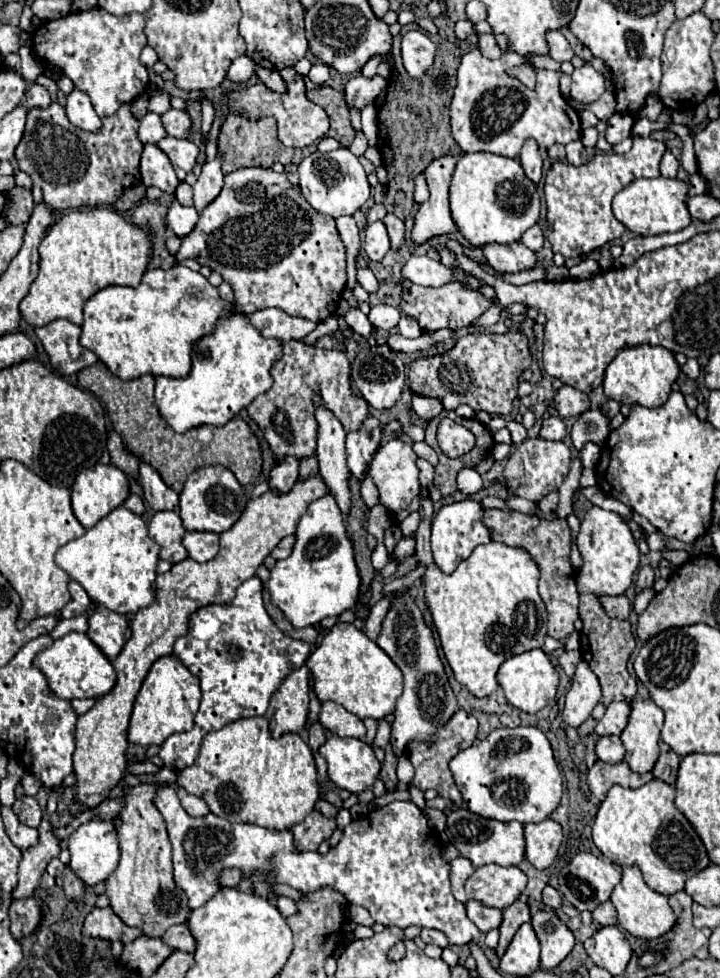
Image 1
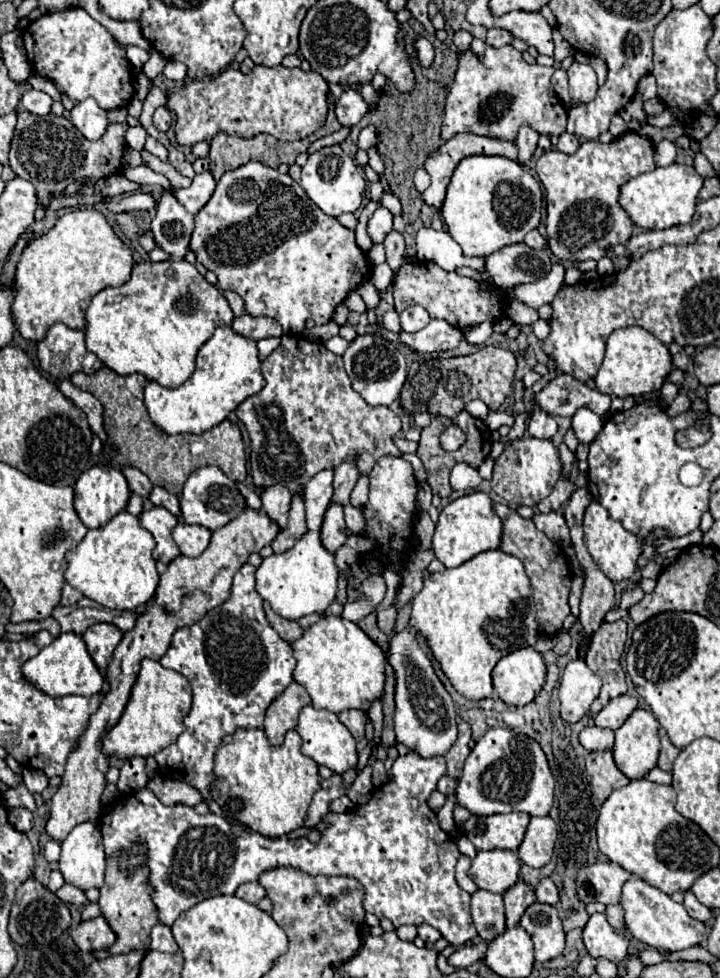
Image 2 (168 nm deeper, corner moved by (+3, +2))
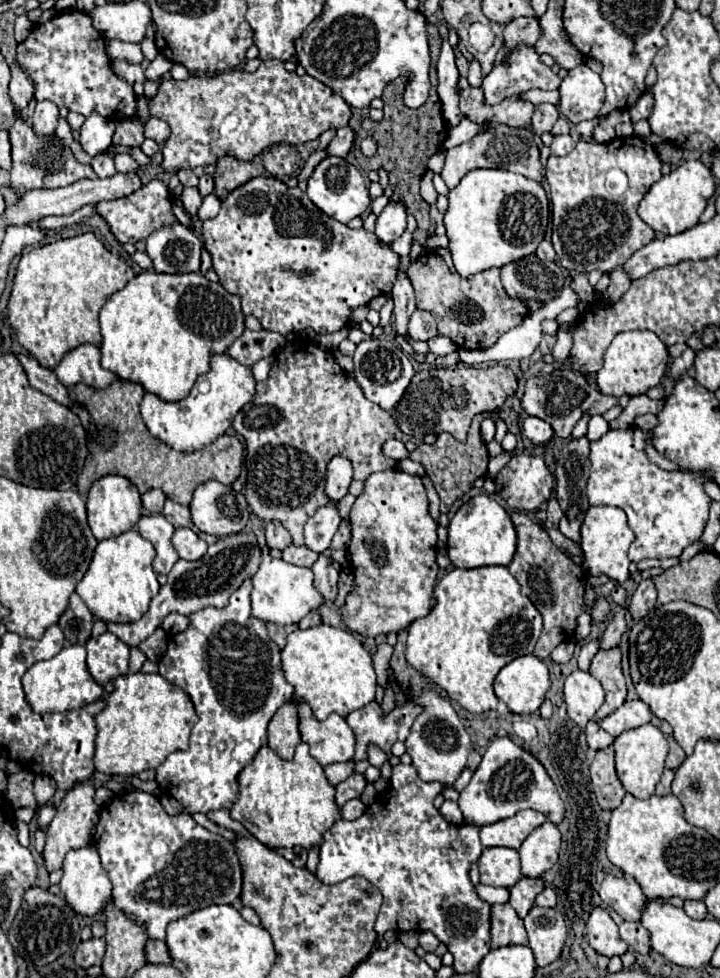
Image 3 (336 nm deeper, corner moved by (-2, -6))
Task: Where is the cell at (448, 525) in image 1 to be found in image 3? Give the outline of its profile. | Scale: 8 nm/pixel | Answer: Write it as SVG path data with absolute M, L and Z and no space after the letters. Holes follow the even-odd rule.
M486 494L470 498L448 524L448 556L454 568L480 568L480 566L508 566L516 552L516 530L506 510Z

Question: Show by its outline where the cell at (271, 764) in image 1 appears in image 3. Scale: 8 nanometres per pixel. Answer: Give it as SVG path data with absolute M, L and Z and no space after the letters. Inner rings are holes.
M300 742L292 760L282 760L272 748L262 746L254 760L238 774L240 796L232 804L230 814L254 838L270 848L312 848L322 842L326 828L340 818L334 804L334 786L324 776L322 766L308 754L308 744Z

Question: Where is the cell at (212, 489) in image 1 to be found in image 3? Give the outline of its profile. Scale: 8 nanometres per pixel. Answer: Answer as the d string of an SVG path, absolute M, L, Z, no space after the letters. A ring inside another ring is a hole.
M208 480L194 490L190 512L192 522L200 532L230 536L246 528L250 506L244 494L234 492L218 480Z

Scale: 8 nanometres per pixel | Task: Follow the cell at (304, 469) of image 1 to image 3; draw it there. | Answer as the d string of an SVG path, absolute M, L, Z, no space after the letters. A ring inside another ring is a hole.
M288 546L286 550L282 550L282 558L286 560L286 562L290 562L290 564L296 564L296 566L312 566L314 564L314 560L318 558L318 554L316 552L312 552L308 546Z

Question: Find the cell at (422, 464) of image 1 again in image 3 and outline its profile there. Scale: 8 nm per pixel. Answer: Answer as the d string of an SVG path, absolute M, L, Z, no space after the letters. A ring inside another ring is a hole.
M400 460L400 462L398 462L398 468L404 470L404 472L408 472L408 474L420 476L420 478L426 474L426 472L424 472L424 466L422 466L420 462L414 462L414 460Z

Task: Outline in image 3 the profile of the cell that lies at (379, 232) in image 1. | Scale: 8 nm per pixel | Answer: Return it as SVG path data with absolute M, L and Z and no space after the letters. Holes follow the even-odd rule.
M388 204L376 222L376 236L380 242L390 244L406 230L406 210L400 204Z

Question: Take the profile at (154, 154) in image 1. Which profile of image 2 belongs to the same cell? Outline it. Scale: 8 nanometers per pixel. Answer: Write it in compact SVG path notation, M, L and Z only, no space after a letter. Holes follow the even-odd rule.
M163 192L157 214L151 220L151 232L155 238L155 244L167 252L173 258L183 258L191 232L193 232L193 214L189 214L173 196L173 192Z

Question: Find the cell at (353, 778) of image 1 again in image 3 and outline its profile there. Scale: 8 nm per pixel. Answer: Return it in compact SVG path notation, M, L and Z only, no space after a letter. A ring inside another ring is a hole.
M306 702L298 704L298 712L302 740L310 744L310 756L316 758L320 766L354 760L354 732L350 732L350 726L340 714L330 714L320 722L312 716L312 710Z

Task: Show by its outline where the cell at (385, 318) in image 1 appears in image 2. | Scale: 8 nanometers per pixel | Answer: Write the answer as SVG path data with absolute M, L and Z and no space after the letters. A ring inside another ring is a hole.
M395 310L387 311L382 318L381 324L396 334L402 331L399 314Z

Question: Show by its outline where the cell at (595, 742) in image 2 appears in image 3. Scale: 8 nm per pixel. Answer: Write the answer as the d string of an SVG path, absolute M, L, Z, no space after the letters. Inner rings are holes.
M590 722L586 726L586 740L588 740L588 746L592 750L602 750L602 748L608 748L614 742L614 736L610 736L608 732L604 732L598 726L598 722Z

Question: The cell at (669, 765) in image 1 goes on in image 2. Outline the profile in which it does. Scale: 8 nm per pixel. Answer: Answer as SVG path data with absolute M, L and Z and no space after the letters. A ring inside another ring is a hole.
M661 728L659 730L659 738L661 738L661 754L659 754L659 762L657 762L657 766L661 768L661 770L671 770L673 768L673 762L675 762L675 758L677 758L677 754L679 754L679 748L675 748L673 744L671 744L671 740L667 738L667 732Z

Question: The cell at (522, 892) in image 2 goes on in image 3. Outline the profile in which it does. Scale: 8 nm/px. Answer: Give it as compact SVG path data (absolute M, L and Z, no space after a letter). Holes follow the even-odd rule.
M522 878L514 888L510 888L510 906L516 910L520 918L524 918L542 890L544 884L540 878Z

